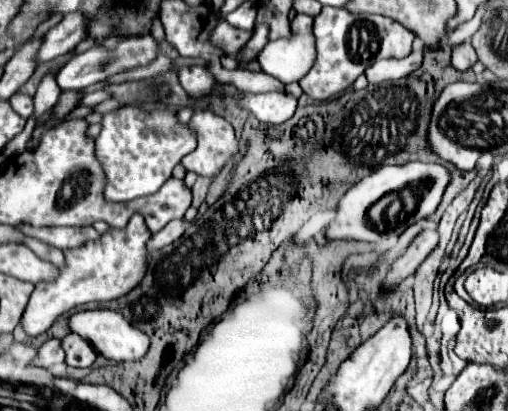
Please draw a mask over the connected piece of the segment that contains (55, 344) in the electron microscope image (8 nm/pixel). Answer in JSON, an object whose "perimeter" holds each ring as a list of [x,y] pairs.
{"perimeter":[[[49,339],[47,343],[43,343],[39,347],[39,355],[37,355],[37,359],[33,363],[47,369],[49,365],[63,363],[63,361],[65,361],[65,351],[61,347],[61,341],[59,339]]]}

